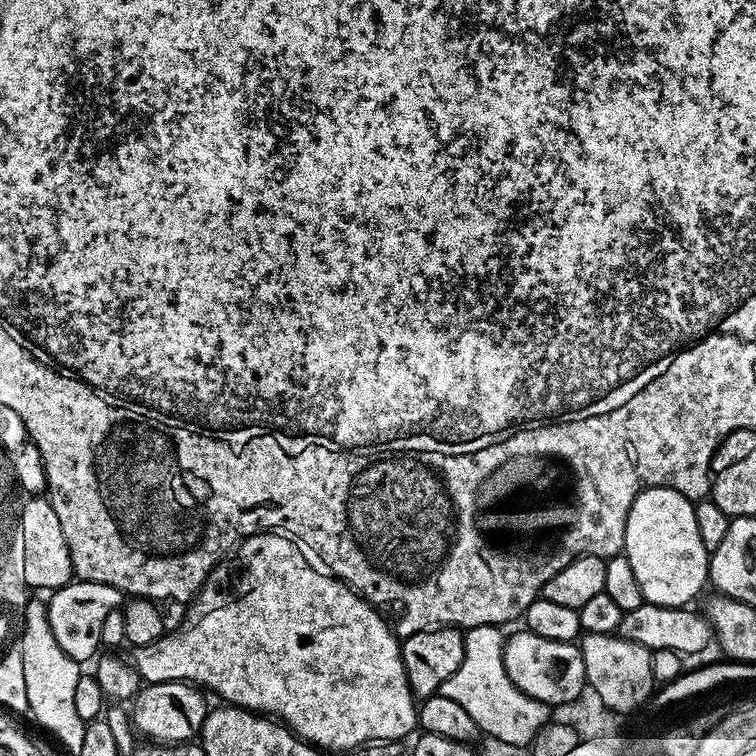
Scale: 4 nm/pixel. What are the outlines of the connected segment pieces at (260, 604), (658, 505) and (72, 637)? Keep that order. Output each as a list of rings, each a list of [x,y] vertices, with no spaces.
[[[276,530],[257,532],[255,536],[244,537],[234,554],[217,564],[216,569],[208,575],[208,581],[196,593],[196,599],[187,605],[188,617],[184,620],[184,628],[178,629],[177,632],[169,631],[162,639],[153,644],[131,647],[128,659],[140,671],[140,678],[144,684],[174,682],[175,680],[195,682],[200,686],[209,684],[221,696],[221,701],[238,708],[249,709],[257,714],[271,714],[283,721],[301,740],[307,741],[320,750],[326,750],[326,748],[332,752],[340,752],[343,748],[355,750],[373,742],[403,741],[404,736],[410,735],[409,737],[411,737],[413,735],[412,727],[415,729],[418,724],[418,704],[408,685],[400,653],[401,641],[398,639],[393,625],[373,605],[363,600],[359,592],[355,592],[349,584],[337,580],[331,574],[325,574],[319,567],[317,567],[318,569],[311,568],[303,554],[305,555],[301,545],[295,539]]]
[[[645,488],[634,498],[626,518],[623,556],[628,559],[649,604],[683,608],[709,583],[709,552],[698,534],[696,504],[673,488]]]
[[[76,580],[71,584],[55,589],[47,597],[48,621],[54,630],[54,638],[70,658],[77,662],[91,661],[97,655],[96,648],[101,647],[100,635],[102,622],[106,622],[106,614],[117,611],[122,604],[122,594],[114,586],[106,586],[89,580]]]

